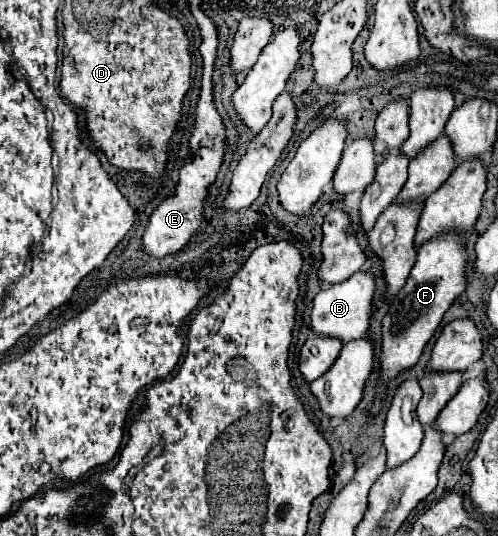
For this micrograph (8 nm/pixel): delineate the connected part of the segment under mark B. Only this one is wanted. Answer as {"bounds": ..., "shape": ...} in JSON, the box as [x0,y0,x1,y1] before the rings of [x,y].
{"bounds":[310,272,374,342],"shape":[[[356,272],[352,278],[320,290],[312,302],[314,306],[310,312],[310,330],[316,336],[338,338],[342,342],[364,338],[370,326],[372,296],[374,296],[374,278],[370,272]]]}

